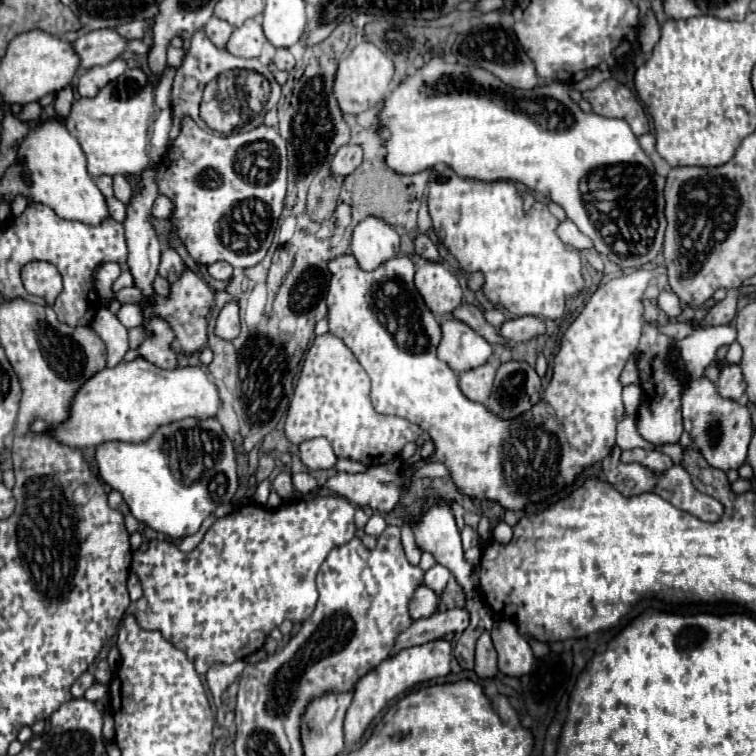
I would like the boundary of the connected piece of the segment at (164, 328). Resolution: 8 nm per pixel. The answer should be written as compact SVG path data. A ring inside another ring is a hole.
M153 315L145 323L145 339L137 349L131 349L125 355L125 361L133 361L135 357L143 357L145 361L161 367L161 369L175 369L179 365L179 353L173 349L175 333L163 321L163 317Z

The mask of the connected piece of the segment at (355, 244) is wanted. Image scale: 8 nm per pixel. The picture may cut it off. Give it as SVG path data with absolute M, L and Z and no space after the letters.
M367 217L353 229L351 253L359 267L371 271L399 253L399 233L379 217Z

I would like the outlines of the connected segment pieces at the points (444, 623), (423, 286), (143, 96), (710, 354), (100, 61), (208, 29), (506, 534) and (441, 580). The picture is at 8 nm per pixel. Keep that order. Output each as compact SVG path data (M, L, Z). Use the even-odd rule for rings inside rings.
M465 609L435 611L431 617L417 619L405 631L399 633L389 657L395 657L395 653L399 653L403 649L439 639L451 631L463 631L463 629L467 629L467 625L469 625L469 613Z
M421 261L415 273L415 287L435 317L451 315L463 299L457 277L443 263Z
M127 69L127 73L107 83L95 97L81 97L73 103L65 127L81 143L91 177L139 175L149 165L149 127L155 119L153 91L153 81L141 69Z
M707 327L695 329L691 335L679 341L679 357L683 357L683 365L687 365L687 381L703 377L705 367L713 361L717 349L721 345L731 345L735 341L735 327Z
M97 29L79 37L73 43L73 49L79 53L79 69L107 65L125 51L125 39L113 29Z
M211 17L211 19L207 21L207 25L205 25L205 33L207 33L209 41L211 41L215 47L225 49L227 41L229 41L229 37L231 37L231 33L233 33L233 27L231 27L227 21L223 21L223 19Z
M501 521L501 523L495 527L495 531L493 531L493 539L499 541L499 543L509 543L511 537L513 537L513 527L507 525L505 521Z
M435 565L435 567L431 567L431 569L425 573L423 585L431 585L431 589L435 589L435 593L443 593L449 577L451 577L451 573L449 573L447 567Z

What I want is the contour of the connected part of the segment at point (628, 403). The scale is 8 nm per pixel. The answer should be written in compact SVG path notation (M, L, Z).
M627 385L623 389L623 405L625 405L627 415L631 415L631 417L637 415L637 409L641 405L641 393L643 391L639 389L639 385Z

